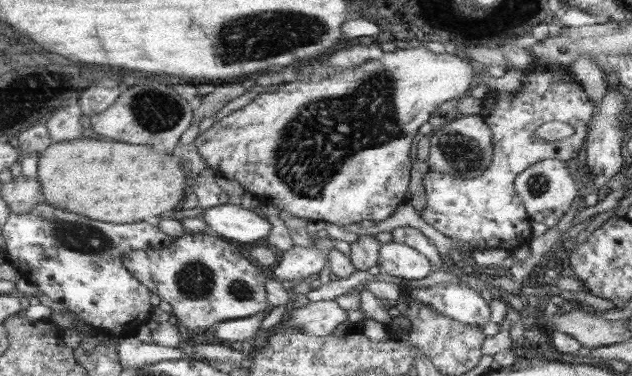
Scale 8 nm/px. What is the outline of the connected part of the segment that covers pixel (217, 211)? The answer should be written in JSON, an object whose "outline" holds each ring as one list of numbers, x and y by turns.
{"outline":[[220,204,203,211,202,217,218,237,237,244,263,244,273,231,273,224,264,216,258,216,241,204]]}

